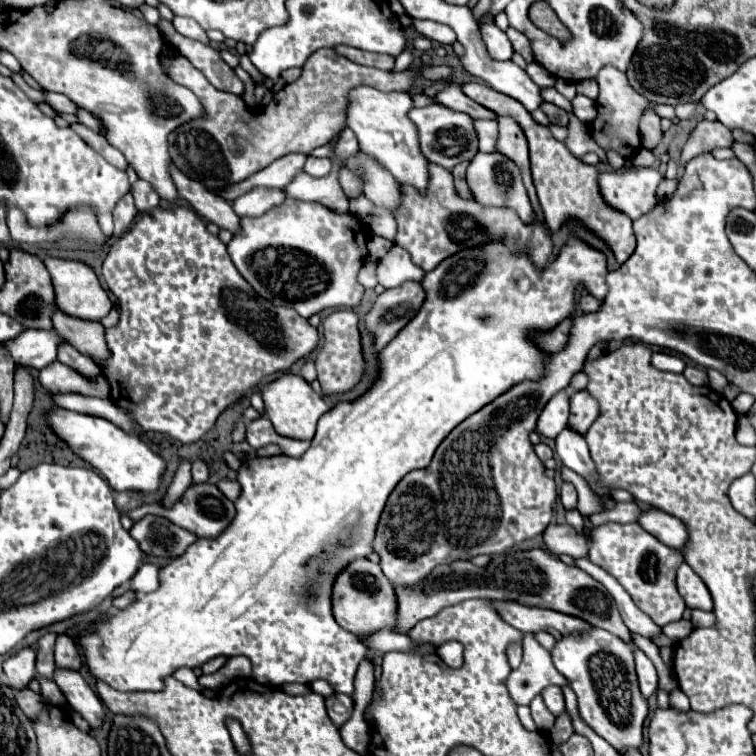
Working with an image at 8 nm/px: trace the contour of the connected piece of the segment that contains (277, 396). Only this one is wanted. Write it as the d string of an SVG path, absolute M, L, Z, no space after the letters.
M286 373L280 379L268 383L262 391L262 399L266 405L266 417L272 421L276 433L300 441L310 441L314 437L316 421L322 413L328 411L328 405L322 401L322 397L300 375L292 373Z

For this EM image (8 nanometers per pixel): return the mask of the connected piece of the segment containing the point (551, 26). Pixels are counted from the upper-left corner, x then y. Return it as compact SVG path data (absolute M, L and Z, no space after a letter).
M536 1L530 7L530 21L540 27L542 31L550 33L552 37L560 39L562 43L572 39L572 33L568 29L562 27L562 23L558 19L554 19L554 13L550 13L550 5L546 1Z

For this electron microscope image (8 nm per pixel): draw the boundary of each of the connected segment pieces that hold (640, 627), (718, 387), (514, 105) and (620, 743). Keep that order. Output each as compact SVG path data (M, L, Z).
M576 559L576 567L580 567L582 571L586 571L588 575L592 575L596 581L600 581L608 591L610 595L614 597L616 605L618 605L618 611L626 623L626 627L632 631L632 633L638 633L638 635L644 635L648 639L654 639L662 633L662 629L646 615L642 613L632 597L626 593L626 589L612 577L608 575L606 571L602 571L602 567L596 567L594 563L590 563L590 559Z
M708 369L708 379L710 379L710 387L714 391L718 391L718 393L722 393L726 389L726 385L728 385L726 377L720 371L716 371L716 369Z
M464 83L462 91L476 103L496 111L498 115L512 115L518 119L518 123L524 129L526 139L528 139L534 187L538 191L538 199L540 199L548 227L552 231L556 231L568 217L576 217L584 225L588 225L594 233L598 233L612 247L618 263L624 263L628 259L628 255L634 253L634 247L636 247L632 219L628 215L622 215L622 211L610 207L602 199L602 191L598 187L598 167L586 165L578 157L574 157L564 143L556 141L550 135L548 127L536 123L532 119L532 115L526 111L526 107L522 107L516 99L510 99L510 95L502 95L500 91L494 91L486 83Z
M598 629L558 639L552 659L578 697L580 717L616 751L624 753L626 749L640 749L642 725L648 715L648 699L638 691L634 645L624 643L604 629Z

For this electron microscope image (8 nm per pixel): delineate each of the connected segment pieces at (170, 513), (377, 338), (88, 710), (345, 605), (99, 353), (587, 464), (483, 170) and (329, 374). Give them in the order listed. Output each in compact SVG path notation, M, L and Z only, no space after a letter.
M200 483L200 485L190 485L186 489L186 493L182 495L182 499L170 507L170 509L164 509L162 505L142 505L134 511L128 511L126 515L132 519L132 521L138 521L142 519L144 515L162 515L166 519L170 519L172 523L176 523L178 527L186 529L186 531L192 531L196 537L204 537L204 539L212 539L212 537L218 537L228 525L230 521L234 519L234 513L236 513L236 507L230 499L224 497L224 493L216 487L216 485L210 485L210 483Z
M404 283L396 289L386 289L378 295L372 309L366 313L366 329L374 337L374 351L388 345L390 339L416 315L424 301L420 283Z
M56 669L54 681L60 687L60 691L66 695L70 707L74 711L78 711L90 723L92 729L96 729L104 723L104 719L106 719L104 705L102 705L100 697L90 689L90 685L82 679L82 675L78 671Z
M356 559L352 561L336 579L334 583L334 617L336 621L350 633L354 633L360 639L366 639L382 629L394 629L396 627L396 591L390 579L382 573L378 563L372 563L368 559Z
M54 311L54 329L66 343L70 343L76 351L90 357L94 363L104 363L110 357L110 349L104 337L102 323L92 323L84 319L74 319L64 315L62 311Z
M566 427L556 437L556 453L562 459L562 463L568 469L572 469L578 475L582 475L596 493L608 497L608 493L604 489L596 487L596 467L594 467L594 463L590 459L590 453L588 453L588 445L584 441L584 435L578 435L578 431L574 431L572 427Z
M478 153L470 165L468 165L468 185L474 193L474 199L482 205L492 205L492 207L512 207L520 219L524 223L530 223L534 217L528 193L522 185L522 177L520 177L520 169L516 167L516 163L512 159L506 159L506 155L502 153Z
M350 309L336 311L324 319L324 347L316 357L316 371L318 381L322 385L324 395L350 391L360 375L362 375L362 347L360 347L360 331L358 331L358 317Z

